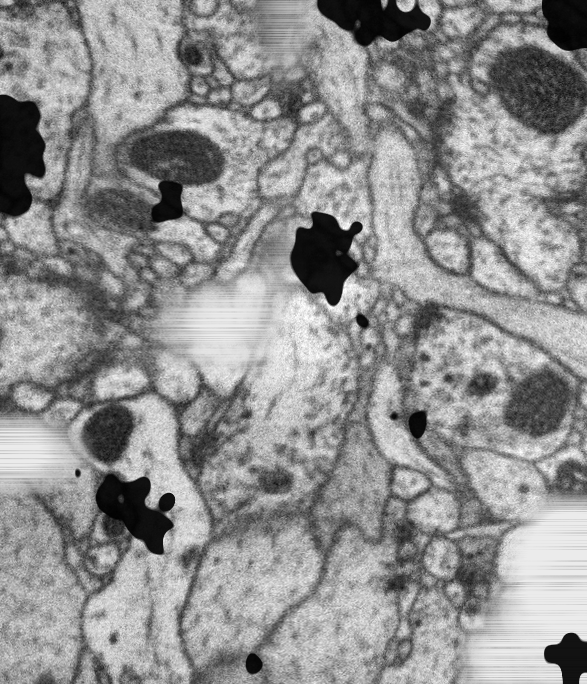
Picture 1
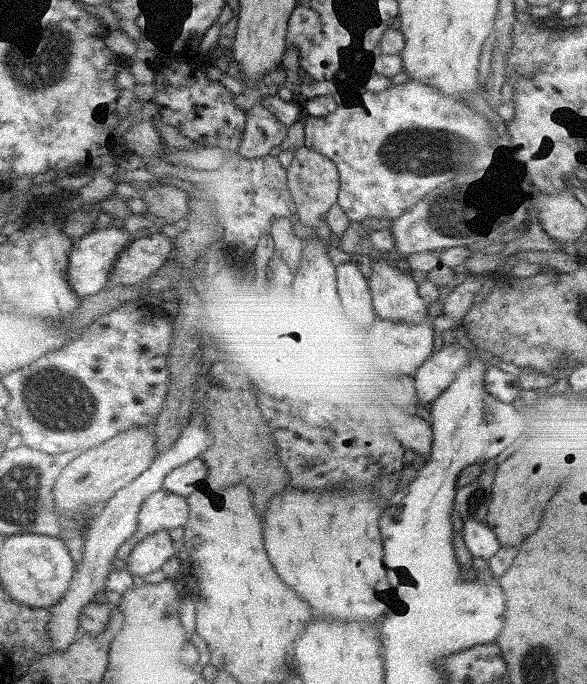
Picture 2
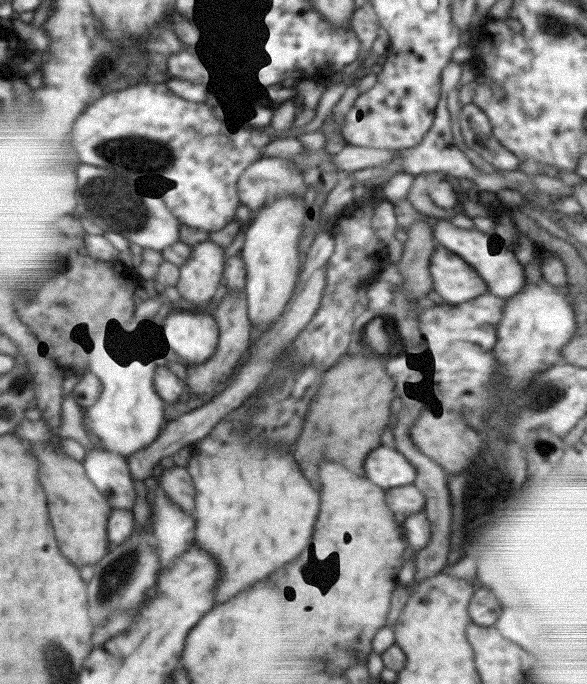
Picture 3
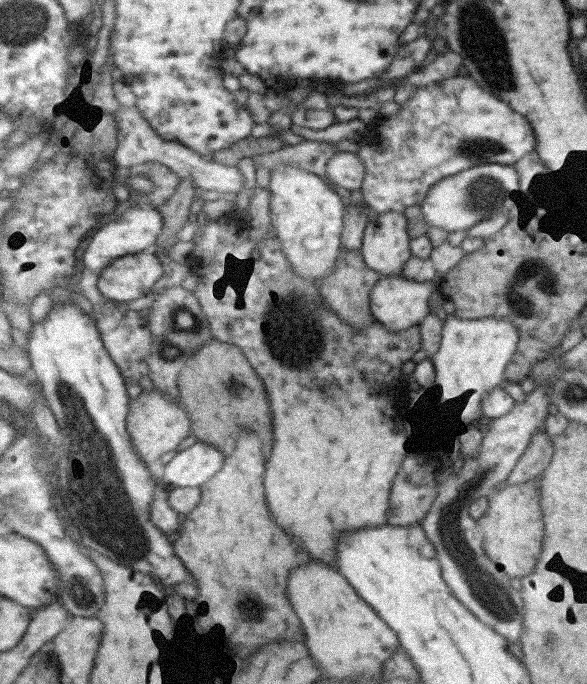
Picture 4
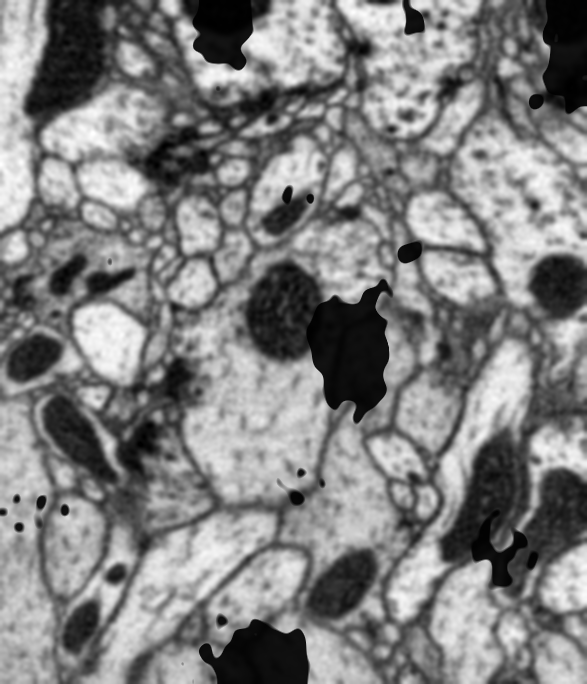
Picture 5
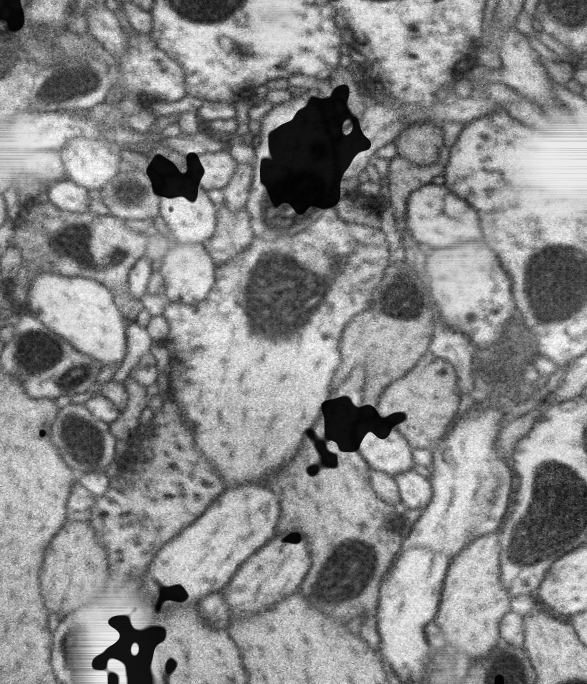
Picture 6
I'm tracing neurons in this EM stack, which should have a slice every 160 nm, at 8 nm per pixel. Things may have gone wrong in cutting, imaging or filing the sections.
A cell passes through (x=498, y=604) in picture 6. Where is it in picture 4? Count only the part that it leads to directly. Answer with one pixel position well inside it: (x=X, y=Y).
(x=131, y=680)

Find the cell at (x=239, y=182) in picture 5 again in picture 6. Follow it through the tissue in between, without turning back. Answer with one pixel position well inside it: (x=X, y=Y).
(x=212, y=171)

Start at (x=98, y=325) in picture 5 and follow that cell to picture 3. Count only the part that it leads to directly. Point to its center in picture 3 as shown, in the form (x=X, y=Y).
(x=131, y=409)

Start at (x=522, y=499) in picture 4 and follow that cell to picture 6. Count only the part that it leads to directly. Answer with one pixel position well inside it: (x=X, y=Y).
(x=74, y=573)

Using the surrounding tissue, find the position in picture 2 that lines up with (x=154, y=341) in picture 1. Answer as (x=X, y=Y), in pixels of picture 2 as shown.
(x=455, y=344)

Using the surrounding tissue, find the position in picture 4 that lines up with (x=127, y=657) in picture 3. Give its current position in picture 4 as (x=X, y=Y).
(x=467, y=654)

